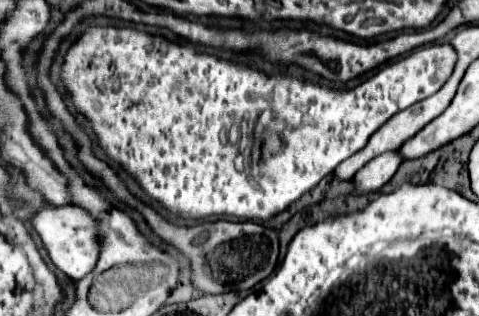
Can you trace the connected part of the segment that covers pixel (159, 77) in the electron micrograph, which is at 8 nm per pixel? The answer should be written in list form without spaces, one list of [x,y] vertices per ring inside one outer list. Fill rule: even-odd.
[[[115,26],[102,28],[88,27],[69,48],[62,66],[62,81],[77,110],[90,122],[97,143],[108,151],[110,159],[120,161],[150,197],[184,219],[214,215],[238,219],[274,217],[332,173],[344,159],[362,149],[370,135],[394,113],[434,95],[448,81],[458,59],[448,43],[426,45],[404,59],[388,63],[356,89],[336,91],[292,77],[266,77],[244,65],[220,61],[212,55],[196,53],[194,47],[176,45],[142,31],[116,29]],[[230,115],[234,121],[238,121],[238,117],[256,117],[250,175],[236,169],[234,145],[222,145],[220,131],[228,135],[232,127]]]

